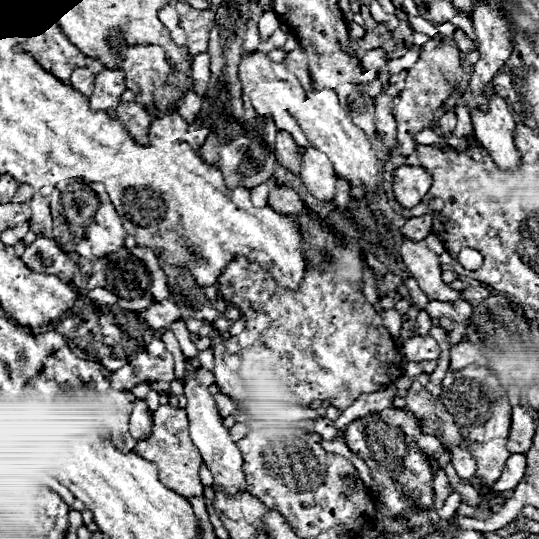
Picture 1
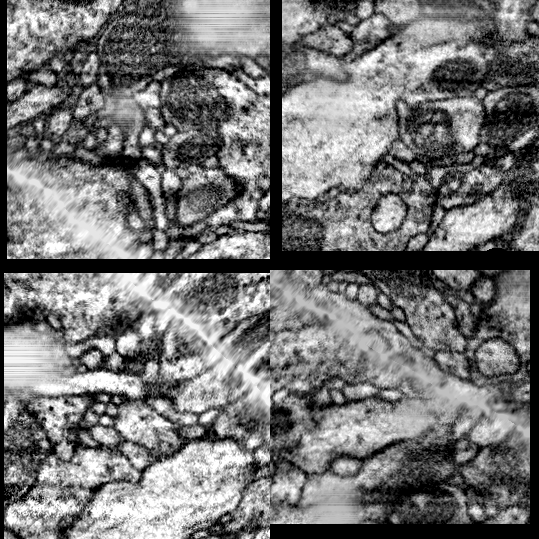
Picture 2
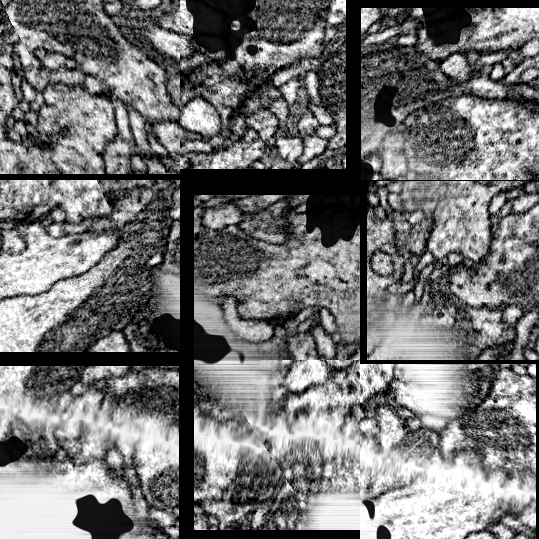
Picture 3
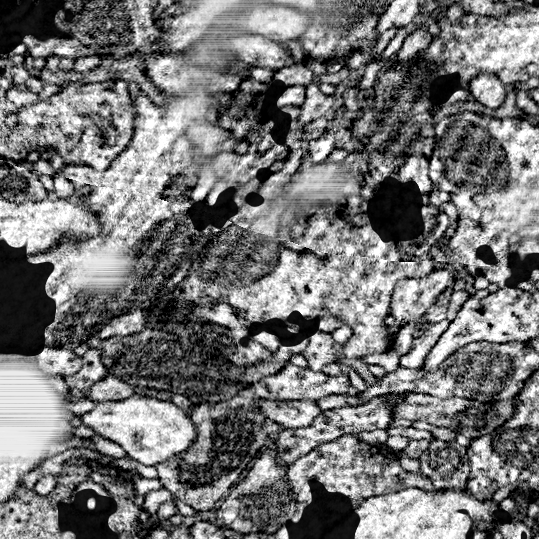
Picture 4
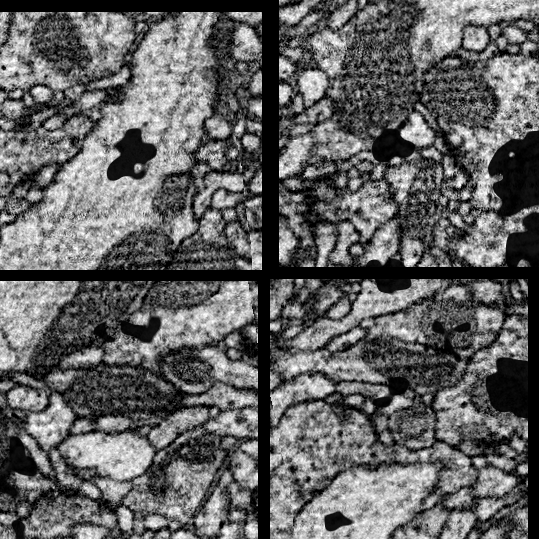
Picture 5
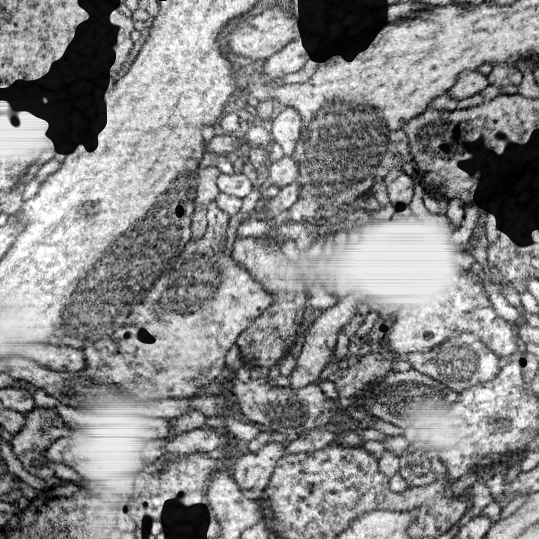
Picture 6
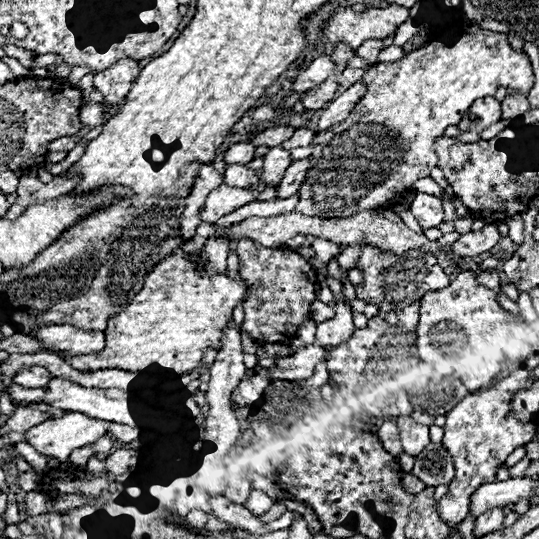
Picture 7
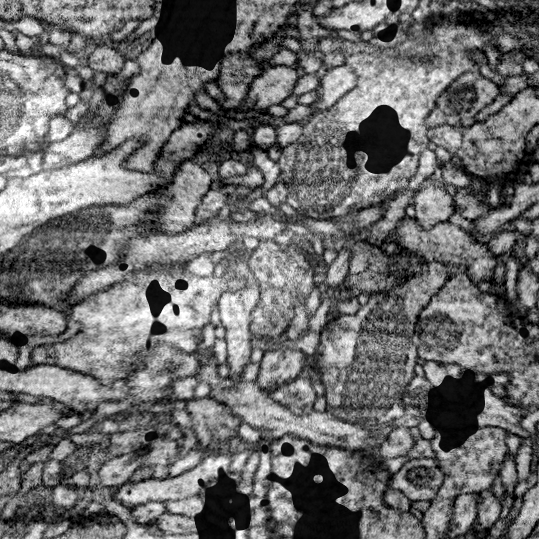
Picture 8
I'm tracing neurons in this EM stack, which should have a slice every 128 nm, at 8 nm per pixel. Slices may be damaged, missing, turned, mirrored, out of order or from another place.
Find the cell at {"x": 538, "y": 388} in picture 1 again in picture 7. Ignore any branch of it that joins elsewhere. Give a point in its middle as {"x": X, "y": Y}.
{"x": 485, "y": 112}

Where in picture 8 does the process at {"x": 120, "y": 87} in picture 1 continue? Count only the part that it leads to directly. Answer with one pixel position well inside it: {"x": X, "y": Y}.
{"x": 0, "y": 354}

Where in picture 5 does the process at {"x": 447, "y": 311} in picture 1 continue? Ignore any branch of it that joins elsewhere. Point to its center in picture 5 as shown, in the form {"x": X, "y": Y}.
{"x": 294, "y": 161}

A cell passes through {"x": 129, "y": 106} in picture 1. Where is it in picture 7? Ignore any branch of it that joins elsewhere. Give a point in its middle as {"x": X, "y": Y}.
{"x": 25, "y": 419}

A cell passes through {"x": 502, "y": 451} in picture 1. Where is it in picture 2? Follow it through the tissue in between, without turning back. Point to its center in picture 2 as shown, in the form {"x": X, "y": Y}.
{"x": 254, "y": 128}

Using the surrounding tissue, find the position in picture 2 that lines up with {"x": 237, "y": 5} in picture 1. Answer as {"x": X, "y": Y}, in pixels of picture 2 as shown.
{"x": 283, "y": 431}

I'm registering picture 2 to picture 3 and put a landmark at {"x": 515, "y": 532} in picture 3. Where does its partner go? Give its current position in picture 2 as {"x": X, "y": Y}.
{"x": 227, "y": 538}

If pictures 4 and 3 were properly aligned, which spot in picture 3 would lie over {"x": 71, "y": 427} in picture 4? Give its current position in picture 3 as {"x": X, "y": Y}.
{"x": 96, "y": 488}

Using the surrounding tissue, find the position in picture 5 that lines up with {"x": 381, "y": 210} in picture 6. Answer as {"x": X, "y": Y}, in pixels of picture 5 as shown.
{"x": 403, "y": 163}

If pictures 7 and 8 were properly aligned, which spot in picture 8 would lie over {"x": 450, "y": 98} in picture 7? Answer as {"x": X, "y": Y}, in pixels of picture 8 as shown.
{"x": 436, "y": 79}

